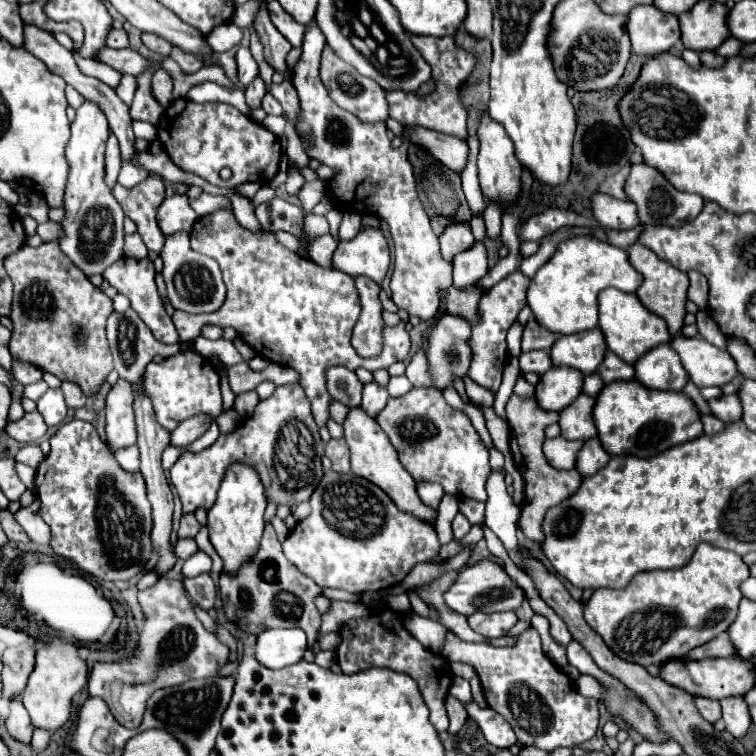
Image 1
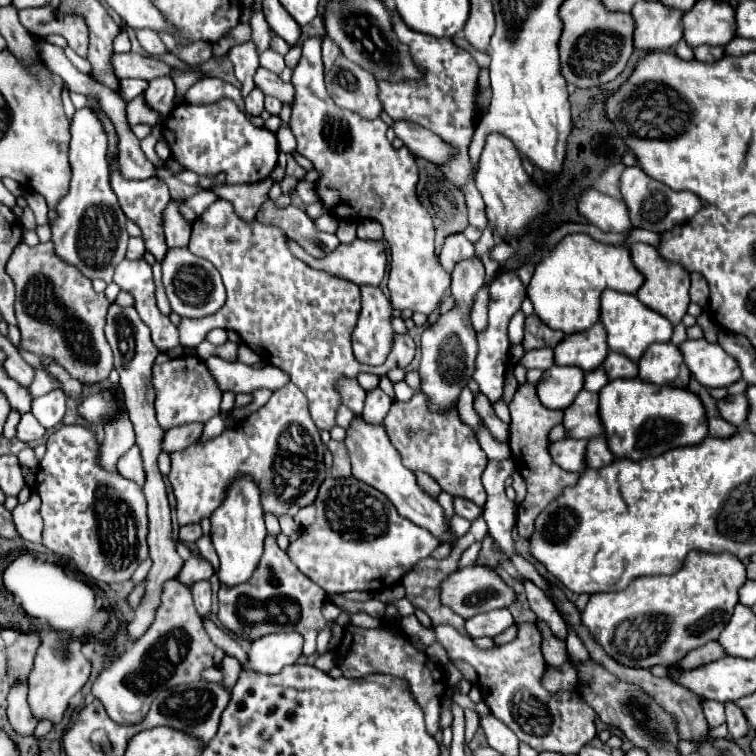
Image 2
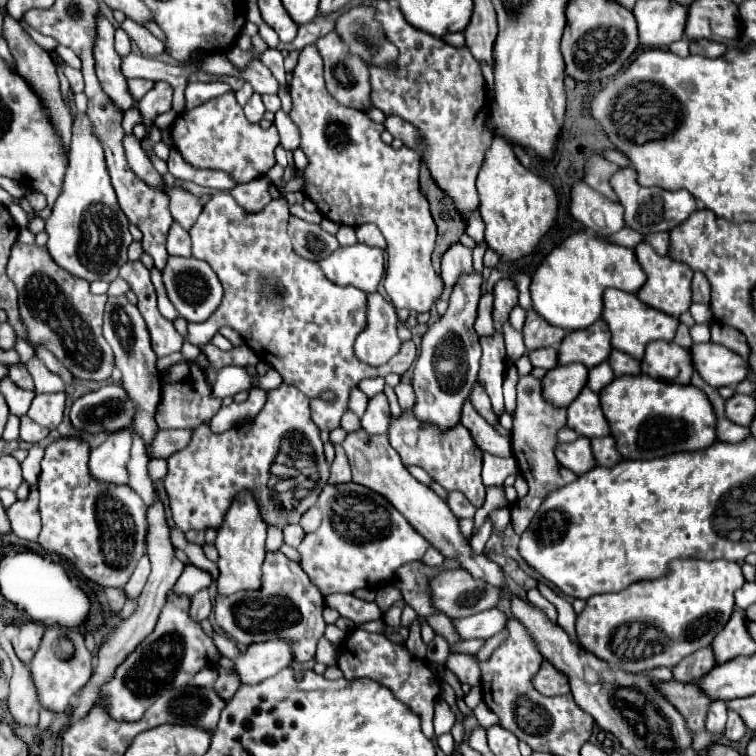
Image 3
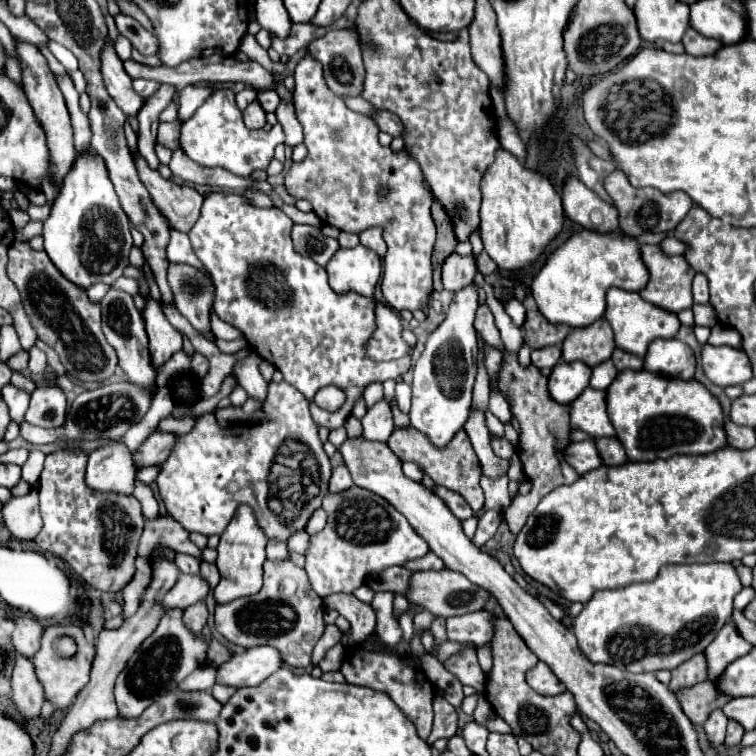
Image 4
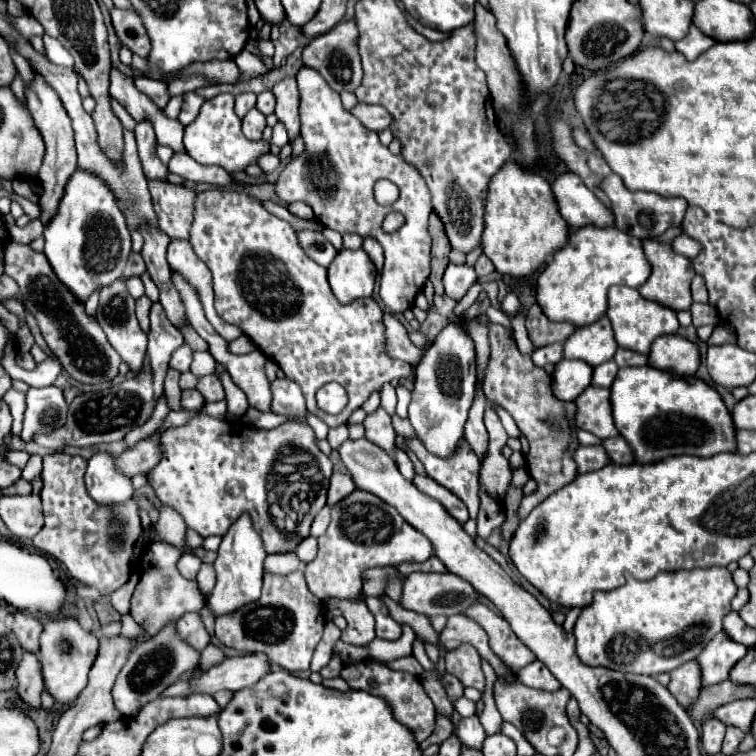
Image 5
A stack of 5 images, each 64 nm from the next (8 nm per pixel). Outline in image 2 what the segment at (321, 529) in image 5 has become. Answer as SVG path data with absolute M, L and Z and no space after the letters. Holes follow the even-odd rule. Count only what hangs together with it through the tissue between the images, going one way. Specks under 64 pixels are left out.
M306 506L306 508L302 508L298 514L296 514L296 522L300 524L300 526L310 526L312 522L314 522L314 518L316 518L316 508L314 506Z

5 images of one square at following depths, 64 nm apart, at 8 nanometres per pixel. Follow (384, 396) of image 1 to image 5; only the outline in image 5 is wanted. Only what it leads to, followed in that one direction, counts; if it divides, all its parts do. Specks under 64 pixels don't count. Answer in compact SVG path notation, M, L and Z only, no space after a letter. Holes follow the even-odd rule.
M378 408L374 414L368 414L366 420L364 420L364 428L366 428L366 438L370 442L374 442L376 446L380 446L384 452L392 454L394 452L394 438L396 438L396 432L392 428L392 420L390 416Z

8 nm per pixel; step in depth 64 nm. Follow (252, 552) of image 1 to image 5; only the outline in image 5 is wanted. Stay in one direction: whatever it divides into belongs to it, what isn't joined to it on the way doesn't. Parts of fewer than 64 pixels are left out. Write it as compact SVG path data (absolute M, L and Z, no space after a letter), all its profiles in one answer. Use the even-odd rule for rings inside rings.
M240 516L240 520L236 520L230 526L230 530L226 532L226 536L222 538L218 558L214 562L216 586L206 598L214 618L224 616L224 614L232 614L238 608L242 608L250 602L256 602L260 598L264 558L266 558L266 552L262 552L262 540L258 540L258 532L254 532L250 516Z

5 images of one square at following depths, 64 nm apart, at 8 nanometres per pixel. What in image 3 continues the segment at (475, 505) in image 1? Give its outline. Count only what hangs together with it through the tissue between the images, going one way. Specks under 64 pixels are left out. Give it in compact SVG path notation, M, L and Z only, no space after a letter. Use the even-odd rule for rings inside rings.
M448 492L448 506L454 512L456 518L474 518L476 508L460 494L460 492Z

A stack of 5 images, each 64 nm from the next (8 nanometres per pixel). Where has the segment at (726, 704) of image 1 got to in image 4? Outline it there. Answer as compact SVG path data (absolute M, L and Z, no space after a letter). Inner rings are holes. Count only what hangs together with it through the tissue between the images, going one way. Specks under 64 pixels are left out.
M730 720L730 722L728 722L728 732L726 732L724 744L726 744L726 746L738 746L740 740L742 740L742 736L744 736L744 728L738 726L738 724L734 724L734 722Z

